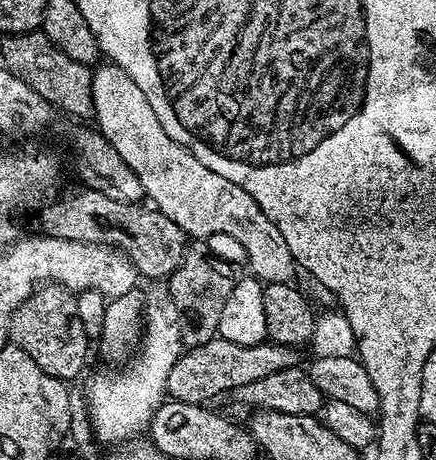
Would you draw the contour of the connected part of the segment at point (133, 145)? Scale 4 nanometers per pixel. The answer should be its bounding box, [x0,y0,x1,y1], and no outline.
[90,61,248,240]

